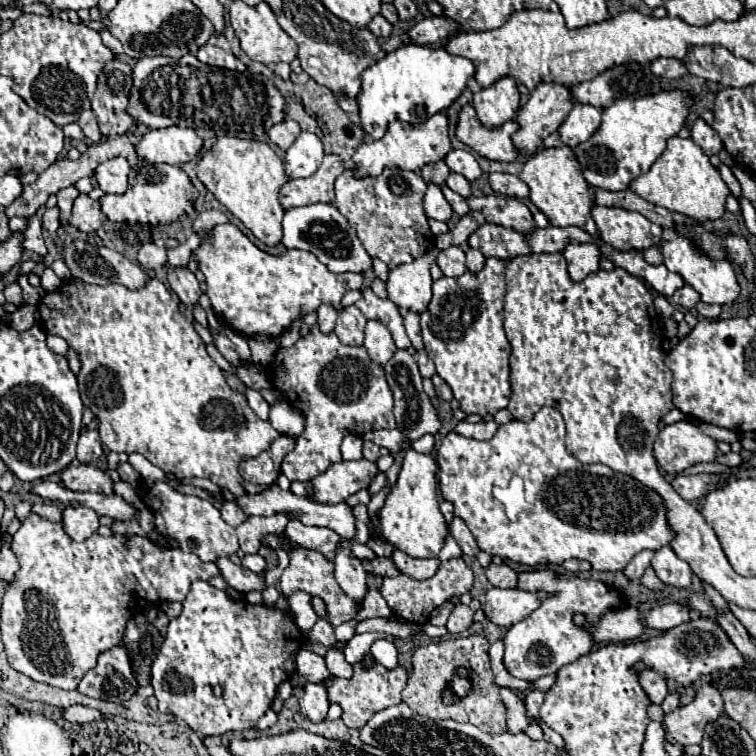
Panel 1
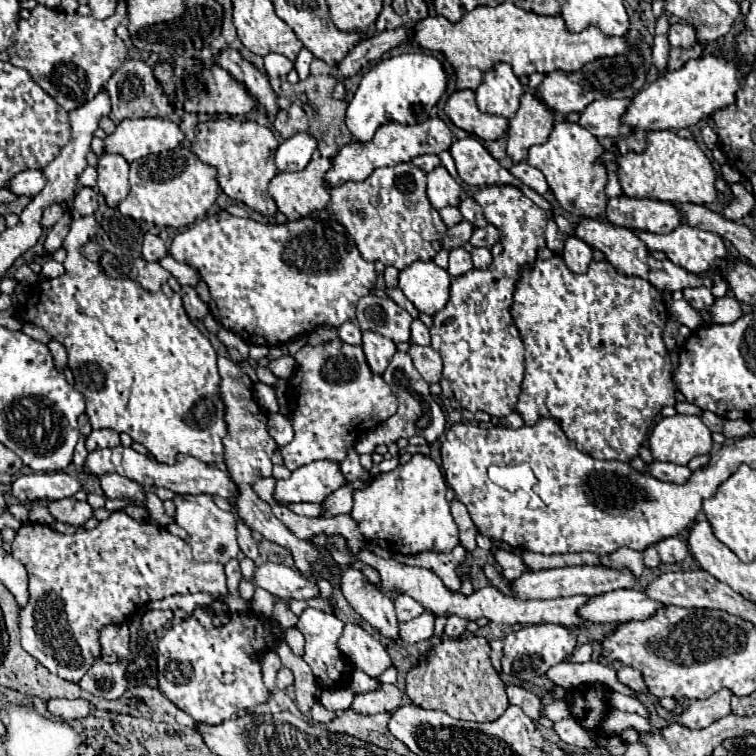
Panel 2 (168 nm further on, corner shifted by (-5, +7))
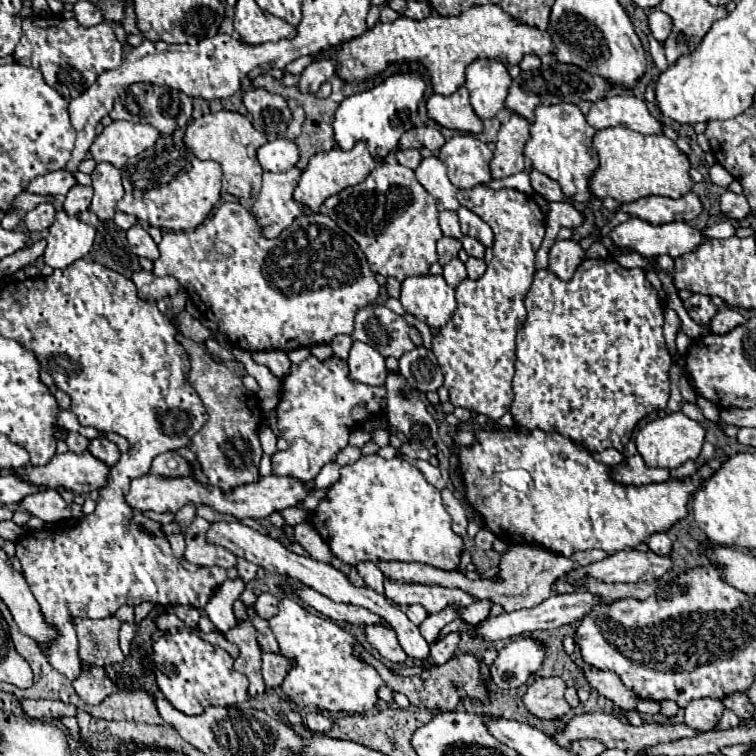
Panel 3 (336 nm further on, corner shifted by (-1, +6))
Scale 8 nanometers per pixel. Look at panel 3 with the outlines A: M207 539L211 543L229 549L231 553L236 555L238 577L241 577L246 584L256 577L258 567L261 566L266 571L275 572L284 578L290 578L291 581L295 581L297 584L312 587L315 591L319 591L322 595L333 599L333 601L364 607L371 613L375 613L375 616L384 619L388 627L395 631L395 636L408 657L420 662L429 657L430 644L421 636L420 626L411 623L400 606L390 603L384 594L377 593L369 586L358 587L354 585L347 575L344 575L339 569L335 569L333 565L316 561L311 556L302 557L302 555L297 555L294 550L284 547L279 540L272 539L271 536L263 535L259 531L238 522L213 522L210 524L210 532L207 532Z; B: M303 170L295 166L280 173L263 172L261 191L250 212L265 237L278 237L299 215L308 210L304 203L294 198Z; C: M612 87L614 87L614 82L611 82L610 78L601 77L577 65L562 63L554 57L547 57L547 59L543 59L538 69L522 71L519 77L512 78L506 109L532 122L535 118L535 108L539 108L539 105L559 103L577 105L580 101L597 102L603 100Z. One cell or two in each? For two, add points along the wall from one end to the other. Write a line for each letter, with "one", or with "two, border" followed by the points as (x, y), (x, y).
A: two, border (236, 556), (242, 556), (258, 566)
B: one
C: one

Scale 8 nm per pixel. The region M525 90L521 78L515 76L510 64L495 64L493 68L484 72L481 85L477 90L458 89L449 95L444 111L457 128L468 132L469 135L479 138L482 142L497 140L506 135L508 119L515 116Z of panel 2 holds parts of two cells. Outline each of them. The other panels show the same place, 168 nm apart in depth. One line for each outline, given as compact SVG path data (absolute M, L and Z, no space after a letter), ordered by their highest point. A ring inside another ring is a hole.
M499 63L484 72L481 85L474 92L481 112L511 119L525 90L521 78L515 76L510 64Z
M457 90L445 102L445 114L457 128L480 141L497 140L506 135L508 119L481 112L477 107L474 90Z

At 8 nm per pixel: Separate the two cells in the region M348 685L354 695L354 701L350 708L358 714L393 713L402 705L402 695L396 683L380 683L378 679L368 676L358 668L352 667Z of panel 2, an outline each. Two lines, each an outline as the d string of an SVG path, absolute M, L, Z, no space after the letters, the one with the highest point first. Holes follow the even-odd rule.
M352 667L351 677L348 682L349 688L353 692L353 695L374 692L374 690L380 688L380 681L378 679L368 676L365 672L358 668Z
M396 683L383 684L374 692L356 694L352 706L354 712L364 715L375 715L380 712L393 713L402 705L402 695Z

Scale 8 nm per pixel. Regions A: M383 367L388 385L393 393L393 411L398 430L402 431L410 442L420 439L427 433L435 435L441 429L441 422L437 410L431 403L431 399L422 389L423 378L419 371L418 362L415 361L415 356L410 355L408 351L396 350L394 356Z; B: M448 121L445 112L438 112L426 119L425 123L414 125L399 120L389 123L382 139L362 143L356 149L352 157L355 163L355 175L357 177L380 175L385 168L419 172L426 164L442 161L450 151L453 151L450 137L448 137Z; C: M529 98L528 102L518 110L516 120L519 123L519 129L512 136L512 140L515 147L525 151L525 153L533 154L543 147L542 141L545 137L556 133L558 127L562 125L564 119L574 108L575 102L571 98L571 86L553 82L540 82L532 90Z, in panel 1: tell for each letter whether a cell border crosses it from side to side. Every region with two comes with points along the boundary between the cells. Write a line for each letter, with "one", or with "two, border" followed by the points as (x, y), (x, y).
A: one
B: one
C: one

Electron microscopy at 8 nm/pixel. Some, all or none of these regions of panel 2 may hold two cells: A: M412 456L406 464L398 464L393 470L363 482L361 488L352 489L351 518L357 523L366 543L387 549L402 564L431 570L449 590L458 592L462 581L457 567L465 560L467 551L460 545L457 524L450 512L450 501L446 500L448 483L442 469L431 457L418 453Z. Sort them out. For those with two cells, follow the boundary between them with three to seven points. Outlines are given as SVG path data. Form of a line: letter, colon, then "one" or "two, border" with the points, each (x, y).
A: two, border (459, 545), (457, 544), (448, 552), (427, 550), (413, 554), (396, 553), (394, 555)

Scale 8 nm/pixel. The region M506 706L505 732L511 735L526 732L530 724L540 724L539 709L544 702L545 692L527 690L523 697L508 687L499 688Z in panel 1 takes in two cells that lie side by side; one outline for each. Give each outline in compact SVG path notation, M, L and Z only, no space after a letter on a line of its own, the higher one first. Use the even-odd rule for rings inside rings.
M508 687L499 688L500 696L506 706L505 732L511 735L526 732L530 724L540 724L540 718L530 719L526 715L524 697Z
M527 690L523 695L526 715L530 719L539 718L539 709L544 702L545 692L537 690Z

